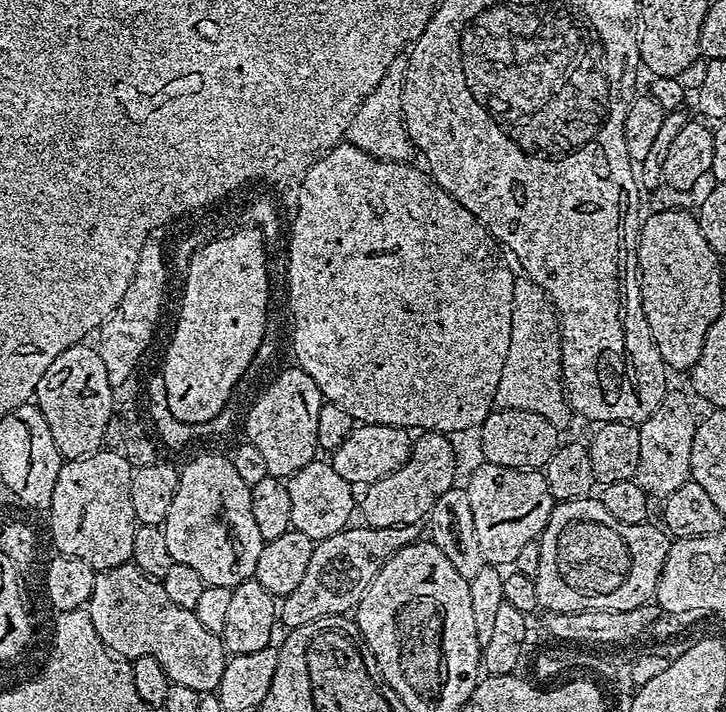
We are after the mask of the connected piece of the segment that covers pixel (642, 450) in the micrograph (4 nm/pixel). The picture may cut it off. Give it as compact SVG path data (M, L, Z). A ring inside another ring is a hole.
M670 390L662 398L662 403L650 418L646 418L638 426L639 457L636 475L637 484L646 490L649 498L663 498L674 494L678 486L691 480L690 449L694 443L694 434L698 423L698 415L692 404L676 390Z

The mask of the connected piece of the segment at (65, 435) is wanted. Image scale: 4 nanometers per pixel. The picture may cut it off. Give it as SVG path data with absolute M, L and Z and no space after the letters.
M84 347L67 348L62 354L58 354L58 358L50 362L46 374L42 374L34 397L35 407L40 417L46 422L50 438L54 440L54 446L60 451L61 457L68 462L95 457L101 451L103 435L110 431L111 424L108 423L113 423L114 420L112 407L114 390L106 378L106 366L102 366L102 358L95 347Z

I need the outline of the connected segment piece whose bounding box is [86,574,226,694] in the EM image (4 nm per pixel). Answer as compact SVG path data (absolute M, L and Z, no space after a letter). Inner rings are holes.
M104 574L92 587L92 596L88 599L86 611L100 641L104 643L109 653L115 654L117 657L125 656L126 659L132 660L131 662L151 658L177 688L186 688L197 694L215 693L222 682L226 663L223 639L202 630L202 624L198 622L195 611L185 610L173 604L161 602L159 599L156 601L147 592L149 589L139 579L136 580L123 580L120 574Z

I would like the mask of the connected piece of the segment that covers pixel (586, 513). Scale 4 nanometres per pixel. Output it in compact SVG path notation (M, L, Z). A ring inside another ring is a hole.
M599 498L559 501L539 538L542 558L538 561L538 574L534 579L540 608L548 612L621 612L649 603L660 584L662 566L670 547L667 531L660 526L655 528L654 524L618 522Z

